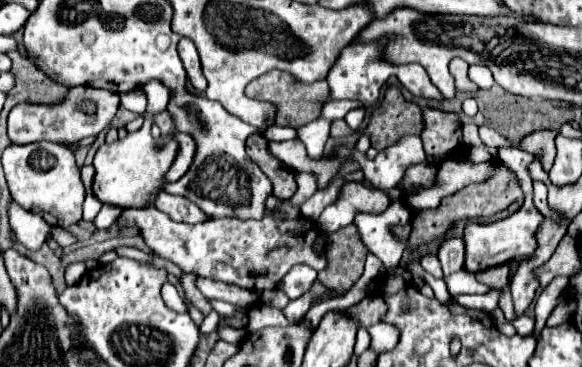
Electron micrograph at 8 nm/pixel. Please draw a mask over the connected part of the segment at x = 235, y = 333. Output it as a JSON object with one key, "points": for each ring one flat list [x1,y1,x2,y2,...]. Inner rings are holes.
{"points":[[217,328,217,334,219,334,221,340,237,344,237,342,243,340,243,330,245,328]]}

